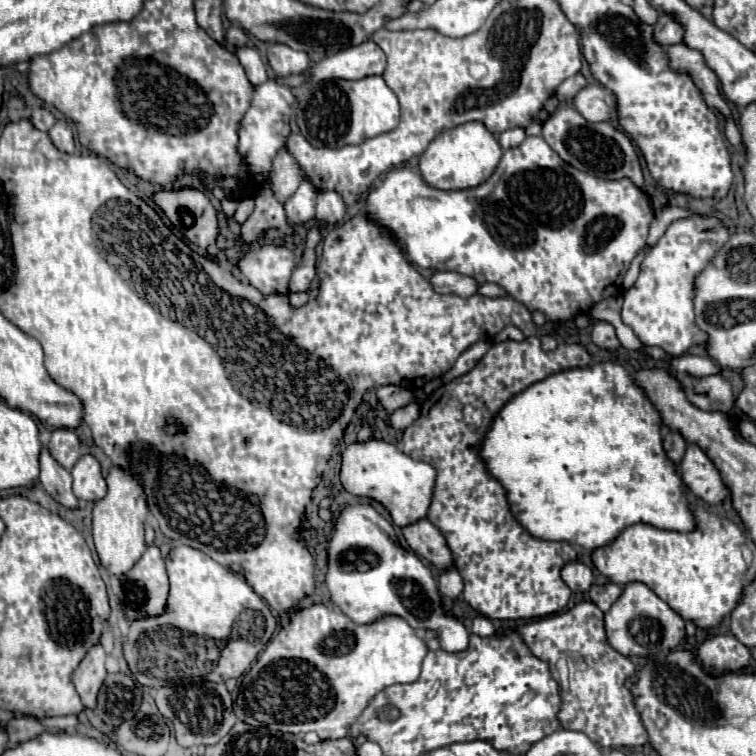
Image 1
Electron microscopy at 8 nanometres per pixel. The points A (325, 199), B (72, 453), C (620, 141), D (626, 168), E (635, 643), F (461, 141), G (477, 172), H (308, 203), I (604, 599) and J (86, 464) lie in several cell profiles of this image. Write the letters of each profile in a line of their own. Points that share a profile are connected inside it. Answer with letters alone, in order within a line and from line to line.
A
B
C D
E
F G
H
I
J

